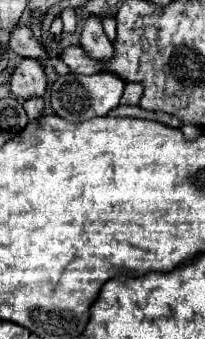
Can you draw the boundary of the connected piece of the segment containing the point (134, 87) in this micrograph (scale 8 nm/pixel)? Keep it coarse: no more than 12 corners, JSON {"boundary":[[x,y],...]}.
{"boundary":[[125,84],[121,104],[135,106],[143,96],[141,84]]}

